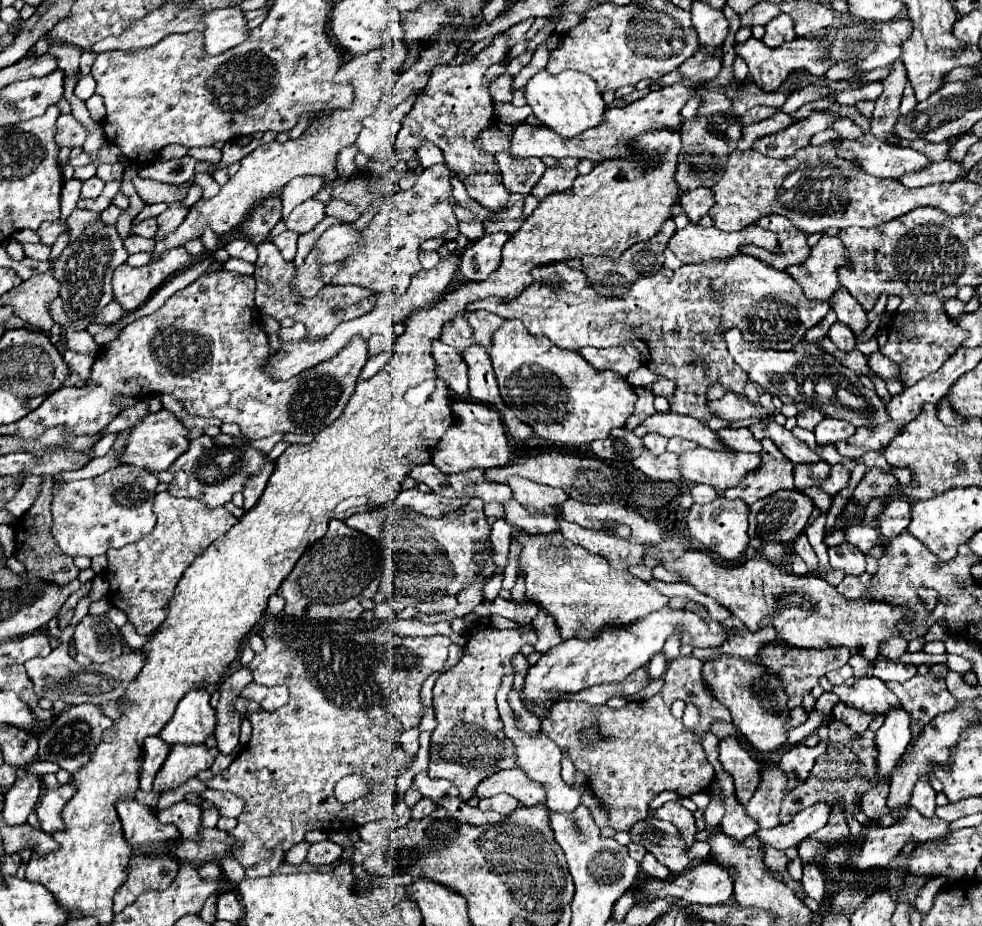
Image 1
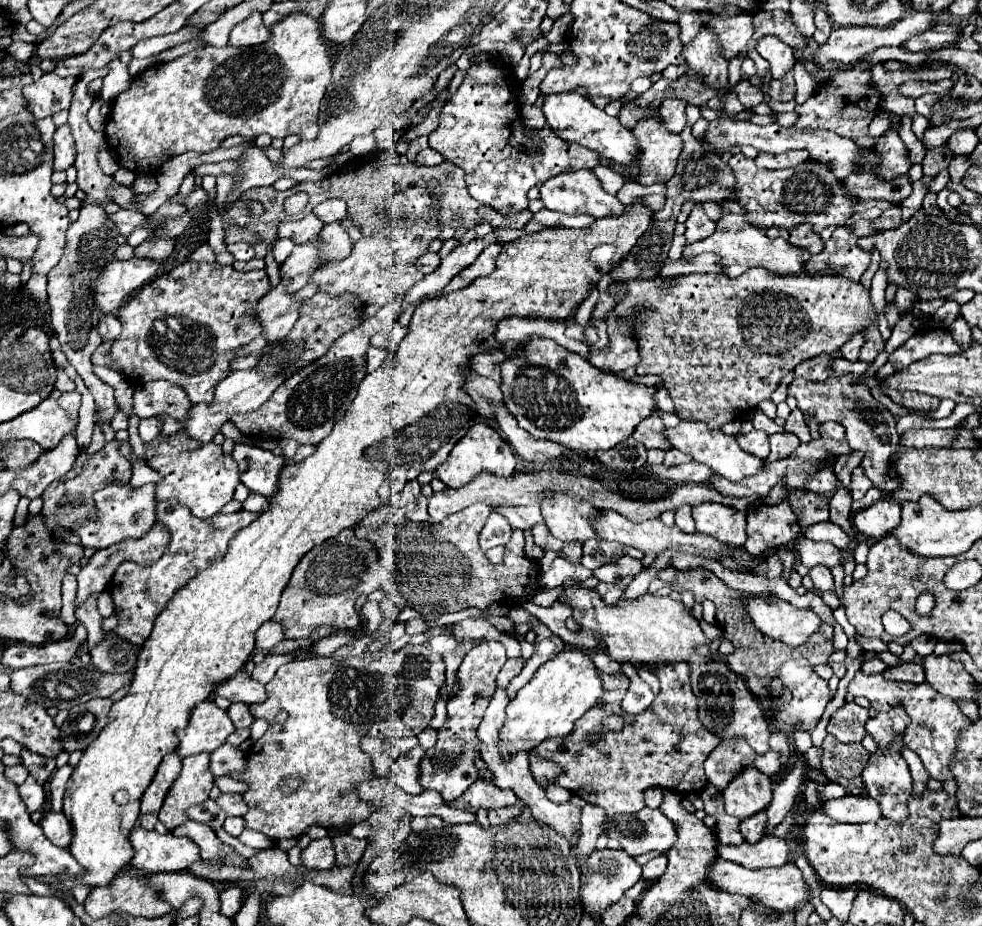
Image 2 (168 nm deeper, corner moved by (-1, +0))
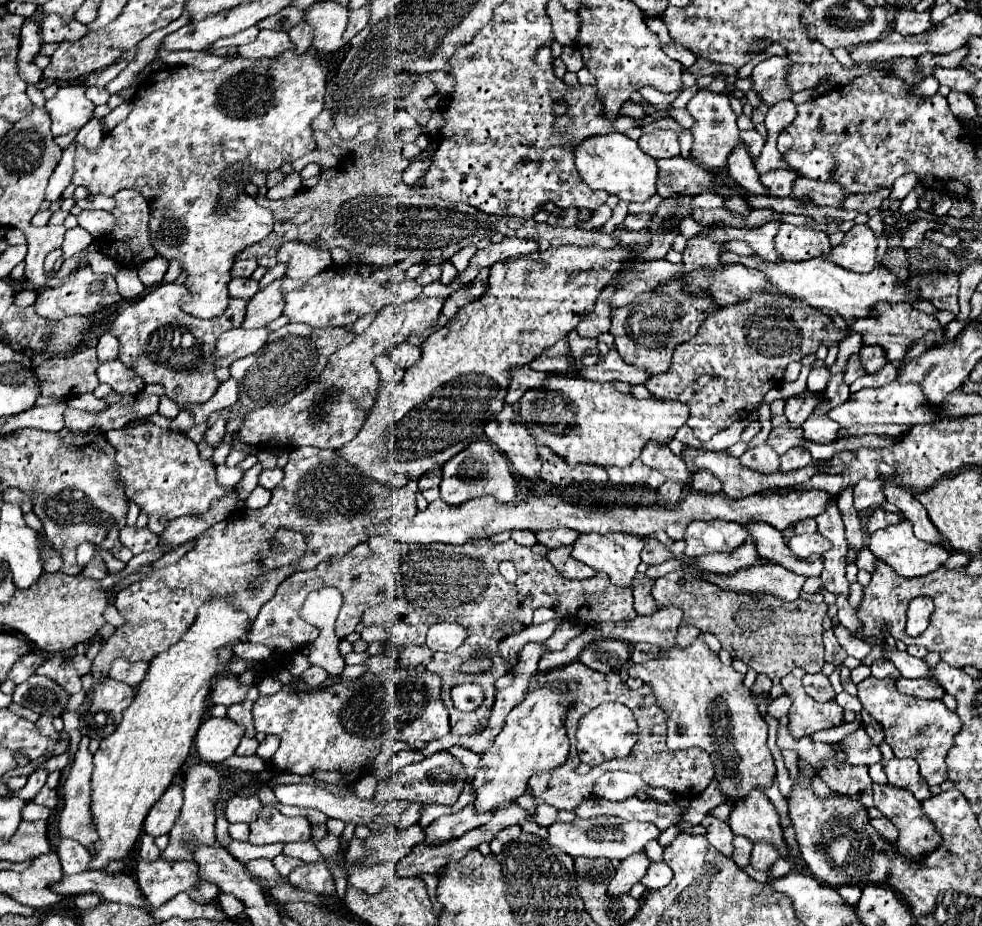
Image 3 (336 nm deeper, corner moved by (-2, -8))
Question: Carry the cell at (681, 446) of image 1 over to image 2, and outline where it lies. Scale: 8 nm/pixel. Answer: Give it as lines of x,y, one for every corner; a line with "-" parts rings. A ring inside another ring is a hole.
667,449
665,451
665,465
681,465
681,463
689,463
691,461
691,457
687,455
687,453
681,453
679,449

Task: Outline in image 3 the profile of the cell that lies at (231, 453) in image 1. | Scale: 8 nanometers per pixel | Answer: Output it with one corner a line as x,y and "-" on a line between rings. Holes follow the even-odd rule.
138,423
130,433
116,429
108,431
106,437
116,449
118,487
122,483
126,499
148,515
148,529
156,535
178,517
206,513
210,503
226,493
226,487
216,483
216,465
202,461
196,443
180,431
160,429
154,423

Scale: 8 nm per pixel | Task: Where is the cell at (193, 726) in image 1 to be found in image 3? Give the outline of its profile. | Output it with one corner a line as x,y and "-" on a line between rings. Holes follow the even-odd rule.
228,717
206,719
196,735
196,749
200,759
206,763
222,763
226,757
234,755
242,735
242,725
234,723

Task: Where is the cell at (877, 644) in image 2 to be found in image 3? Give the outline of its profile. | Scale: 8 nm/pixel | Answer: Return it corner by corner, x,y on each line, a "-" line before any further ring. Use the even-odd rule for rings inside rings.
836,625
836,627
834,627
834,633
836,633
836,639
838,639
840,647
842,647
848,655
852,655
852,657
856,657
856,659
860,659
860,661
872,651
872,647
870,647
866,641
856,639
856,637
850,635
850,633
846,631
846,627
842,627
842,625

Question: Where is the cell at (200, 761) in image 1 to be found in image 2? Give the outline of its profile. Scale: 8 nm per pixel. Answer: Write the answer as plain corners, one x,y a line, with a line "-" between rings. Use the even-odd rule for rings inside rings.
199,753
183,759
181,775
177,783
171,785
163,807
159,811
159,821
171,831
181,825
185,817
185,809
201,803
209,797
213,787
213,773
209,769
209,753

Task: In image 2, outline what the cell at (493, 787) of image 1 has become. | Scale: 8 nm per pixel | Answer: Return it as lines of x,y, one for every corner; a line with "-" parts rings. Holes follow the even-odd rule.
477,779
459,799
451,801
449,805
457,809
477,811
477,809
497,809
497,807
509,807
517,803
517,795
511,789
499,789
491,781

